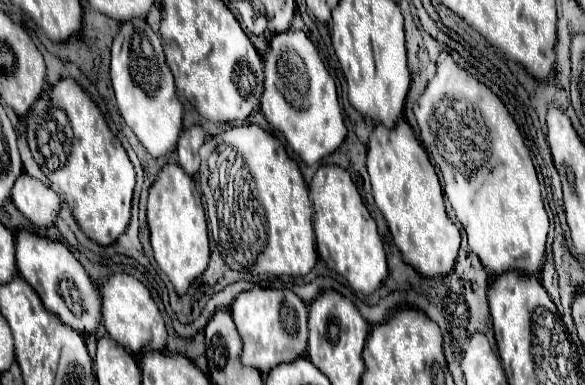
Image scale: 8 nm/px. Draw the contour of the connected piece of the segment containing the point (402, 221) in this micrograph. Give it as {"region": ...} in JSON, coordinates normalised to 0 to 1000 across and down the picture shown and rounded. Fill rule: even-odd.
{"region":[[[684,309],[674,335],[643,325],[629,371],[629,455],[636,506],[653,548],[687,673],[725,719],[762,719],[779,688],[786,600],[766,569],[749,455],[704,330]]]}

